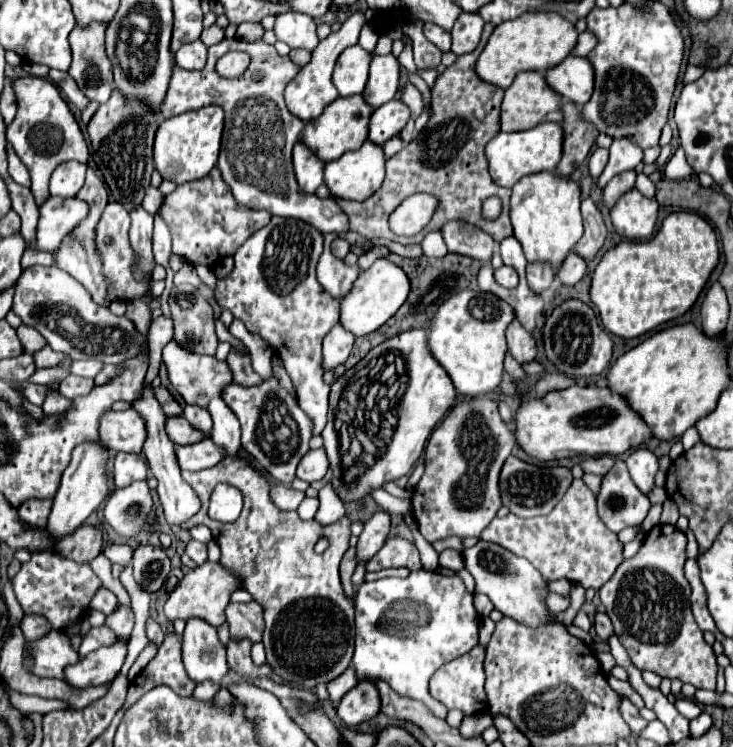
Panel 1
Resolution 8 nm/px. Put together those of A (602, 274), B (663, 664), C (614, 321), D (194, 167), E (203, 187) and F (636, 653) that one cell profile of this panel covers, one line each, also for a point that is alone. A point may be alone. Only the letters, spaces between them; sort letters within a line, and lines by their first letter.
A C
B F
D
E

